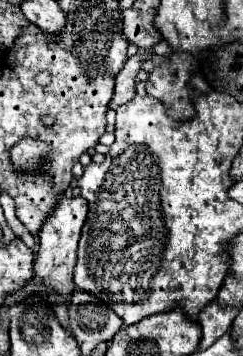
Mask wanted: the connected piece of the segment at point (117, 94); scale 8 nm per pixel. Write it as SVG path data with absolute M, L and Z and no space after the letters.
M139 51L135 57L127 59L123 71L119 71L115 77L115 91L109 109L117 109L135 97L135 75L141 71L141 61L149 59L151 55L151 51Z

